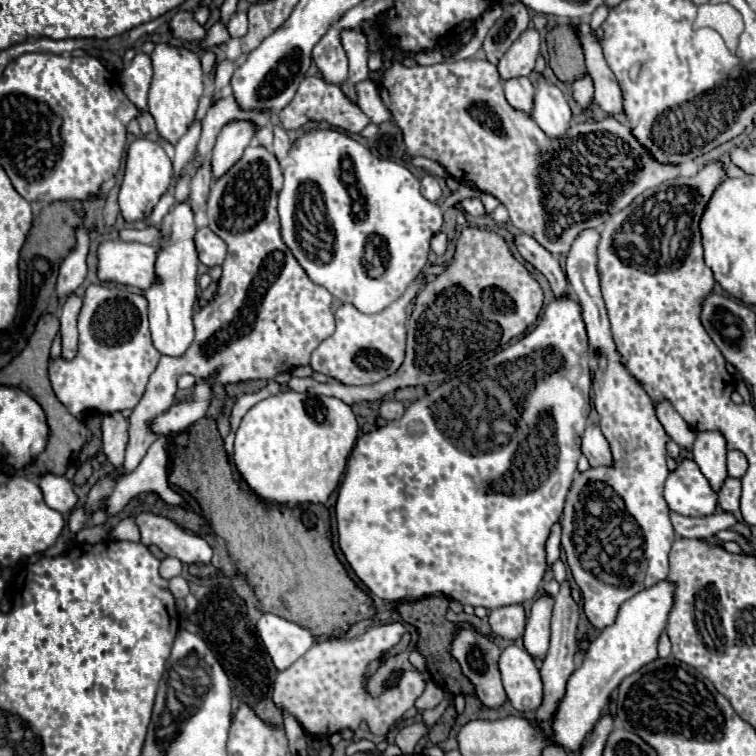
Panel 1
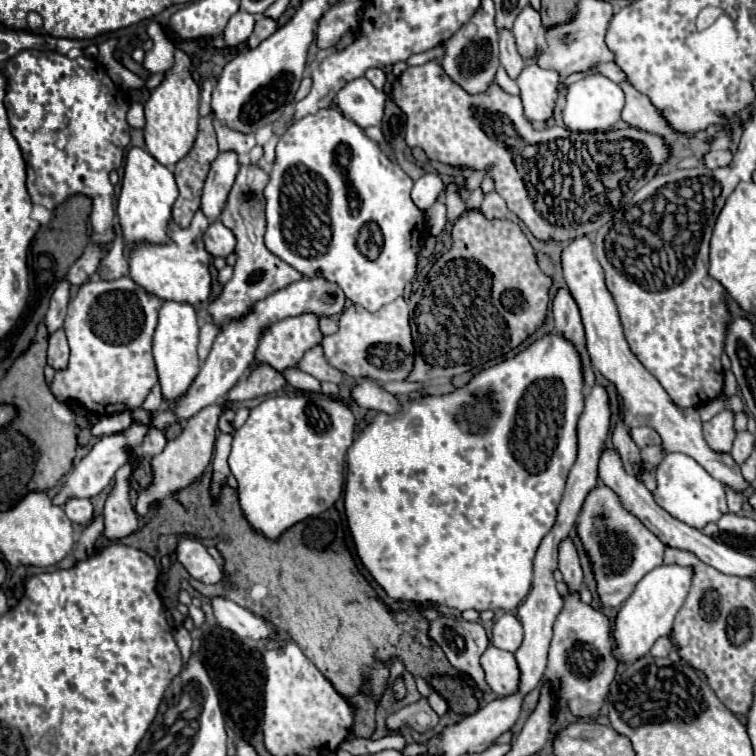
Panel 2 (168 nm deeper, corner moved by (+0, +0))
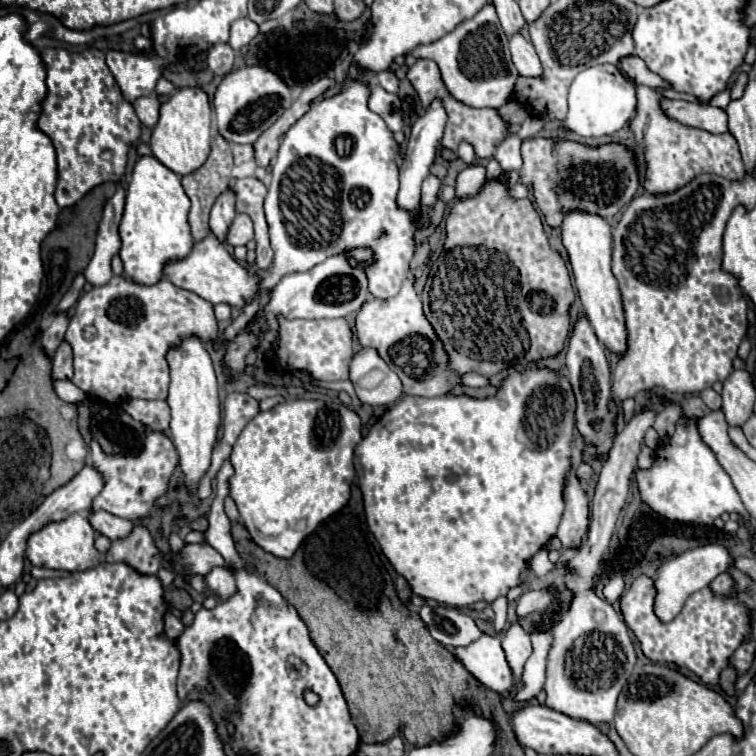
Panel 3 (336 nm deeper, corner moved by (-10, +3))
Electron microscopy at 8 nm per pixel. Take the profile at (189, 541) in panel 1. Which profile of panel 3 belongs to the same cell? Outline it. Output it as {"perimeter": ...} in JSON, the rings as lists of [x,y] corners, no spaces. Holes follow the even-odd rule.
{"perimeter":[[[214,568],[208,576],[206,576],[206,586],[212,594],[216,594],[220,600],[232,598],[236,594],[236,580],[234,576],[224,570],[224,568]]]}

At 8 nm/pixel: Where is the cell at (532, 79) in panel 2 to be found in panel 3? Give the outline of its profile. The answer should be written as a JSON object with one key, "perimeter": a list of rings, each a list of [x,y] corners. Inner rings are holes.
{"perimeter":[[[522,34],[510,36],[508,42],[510,42],[510,52],[512,52],[512,62],[518,68],[518,72],[522,76],[540,76],[542,66],[532,42],[528,42]]]}

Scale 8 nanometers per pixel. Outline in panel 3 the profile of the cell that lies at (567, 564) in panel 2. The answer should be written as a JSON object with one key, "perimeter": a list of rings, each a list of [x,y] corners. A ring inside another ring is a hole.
{"perimeter":[[[570,466],[570,474],[566,476],[566,486],[564,486],[564,516],[558,528],[558,538],[564,548],[574,548],[580,546],[582,540],[586,538],[588,532],[588,518],[590,518],[590,504],[588,496],[582,488],[582,482],[576,478],[576,466]]]}

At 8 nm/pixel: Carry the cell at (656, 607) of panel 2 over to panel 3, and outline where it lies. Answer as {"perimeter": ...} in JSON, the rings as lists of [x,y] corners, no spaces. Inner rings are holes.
{"perimeter":[[[704,544],[704,546],[696,546],[692,550],[686,550],[684,554],[680,556],[674,556],[674,558],[668,558],[662,562],[660,570],[658,570],[658,576],[656,576],[656,590],[658,590],[658,596],[656,596],[656,604],[654,604],[654,612],[660,620],[668,622],[672,620],[684,606],[686,598],[702,588],[706,588],[718,574],[726,572],[730,566],[734,564],[734,554],[730,552],[728,546],[722,546],[722,544]]]}

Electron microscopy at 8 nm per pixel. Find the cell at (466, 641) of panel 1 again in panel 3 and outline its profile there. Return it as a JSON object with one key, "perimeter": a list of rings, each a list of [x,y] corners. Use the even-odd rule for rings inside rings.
{"perimeter":[[[424,604],[420,608],[420,618],[430,630],[430,636],[438,640],[442,646],[466,646],[480,638],[480,630],[474,620],[462,610],[450,606],[430,606]]]}

